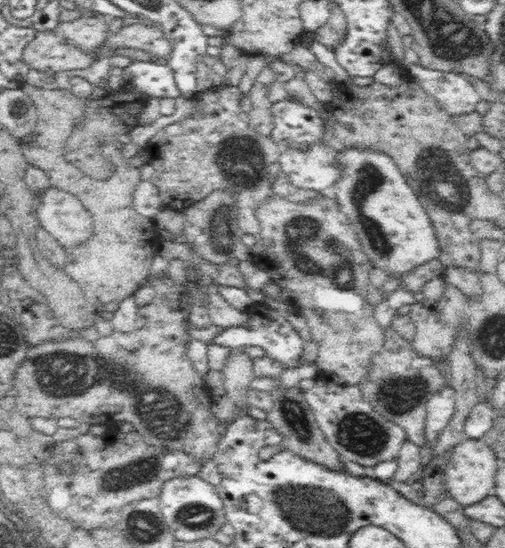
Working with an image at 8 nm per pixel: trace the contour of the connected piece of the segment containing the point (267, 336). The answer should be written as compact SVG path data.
M251 303L247 307L249 315L243 325L237 327L226 327L218 333L212 343L230 347L233 350L241 350L248 346L261 347L267 352L267 357L271 357L277 362L281 362L285 369L295 369L300 367L302 354L305 353L304 340L291 322L287 320L278 310L270 308L266 304Z

